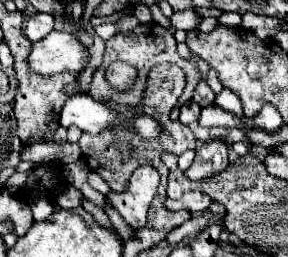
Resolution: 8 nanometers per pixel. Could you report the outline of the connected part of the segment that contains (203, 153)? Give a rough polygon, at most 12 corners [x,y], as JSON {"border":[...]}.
{"border":[[224,137],[208,139],[196,149],[186,171],[204,179],[228,167]]}

